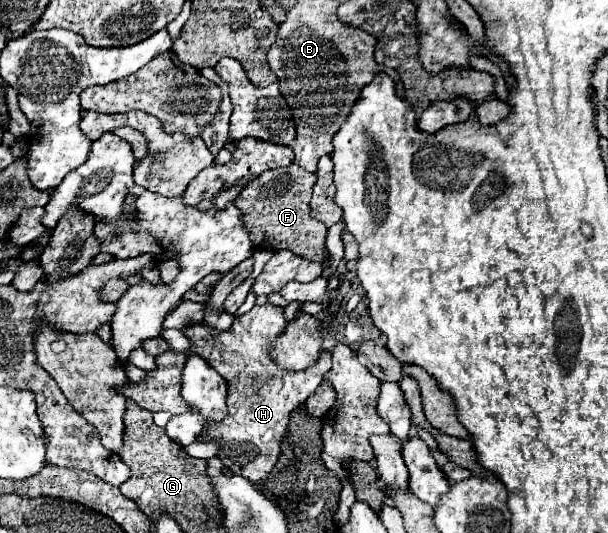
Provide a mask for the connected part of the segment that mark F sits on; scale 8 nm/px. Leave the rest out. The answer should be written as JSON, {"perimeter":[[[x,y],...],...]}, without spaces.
{"perimeter":[[[289,164],[285,168],[263,172],[235,198],[235,206],[243,212],[245,228],[257,250],[291,250],[313,262],[323,262],[327,228],[309,214],[315,180],[317,176],[305,172],[299,164]]]}

